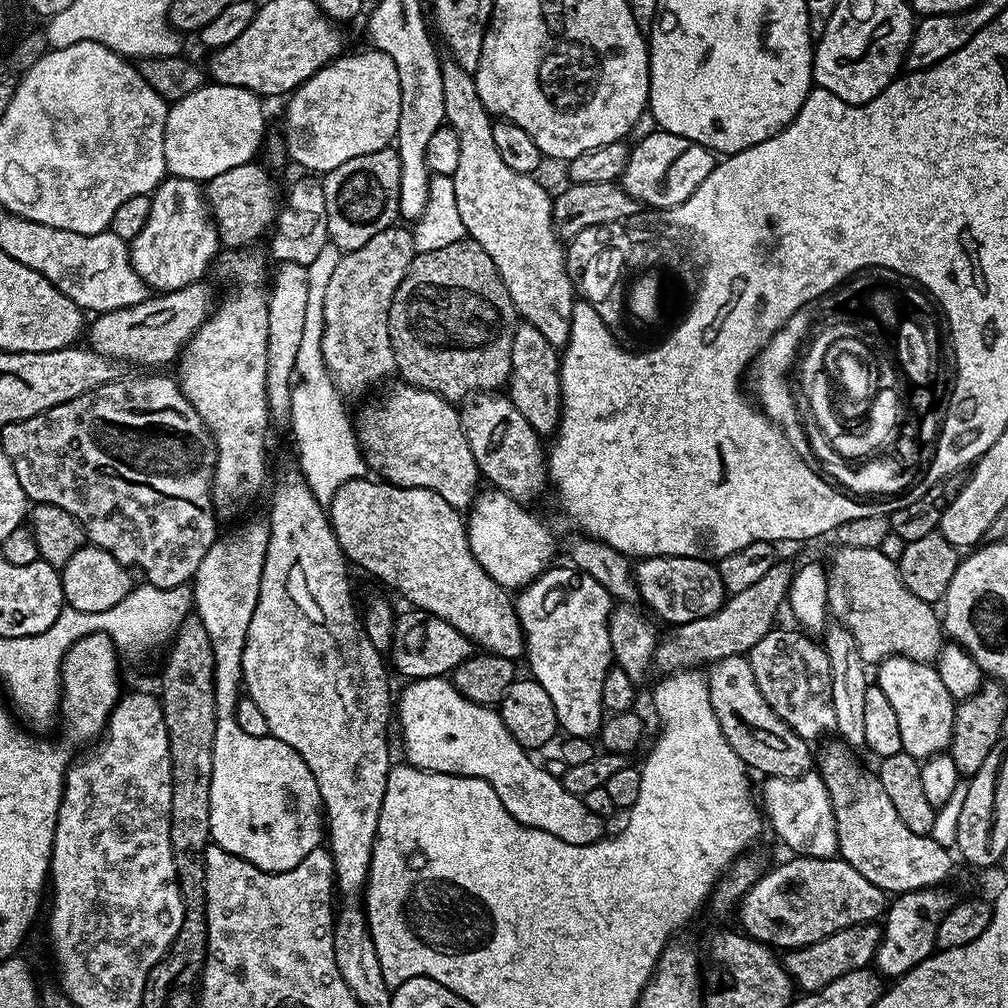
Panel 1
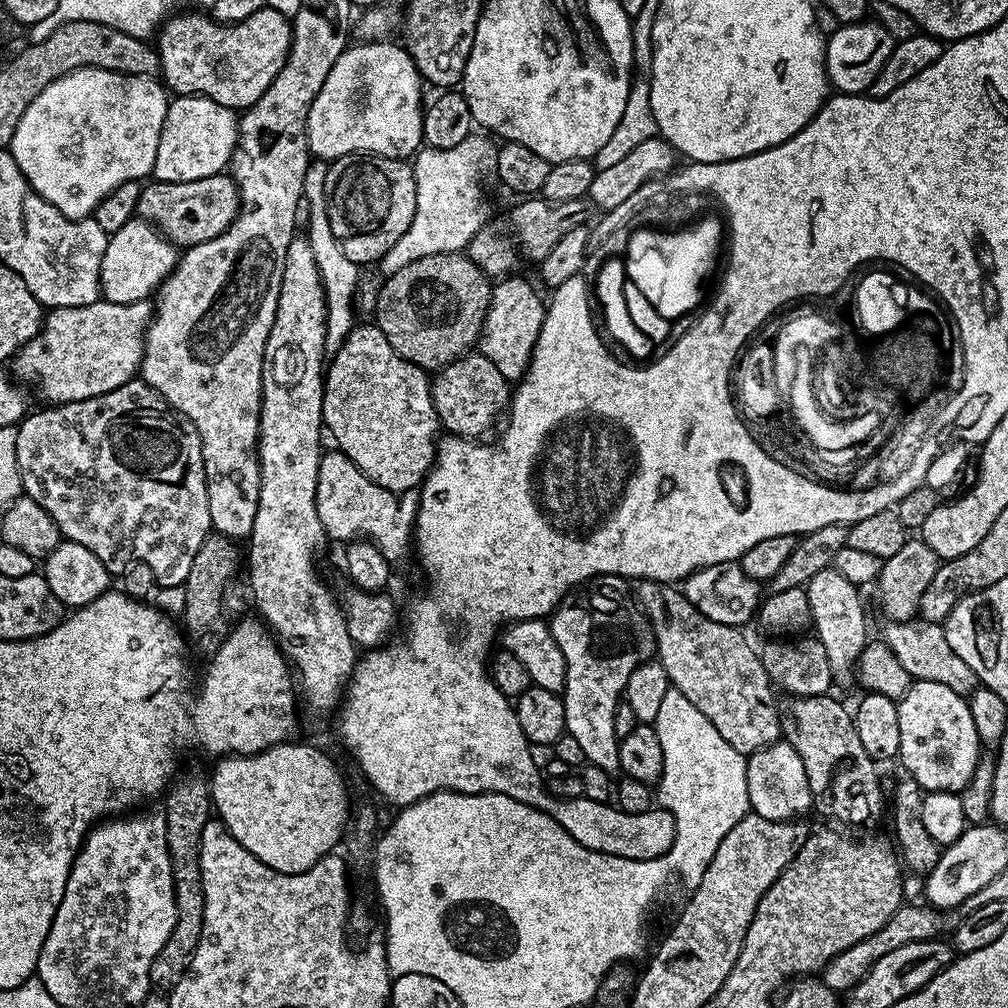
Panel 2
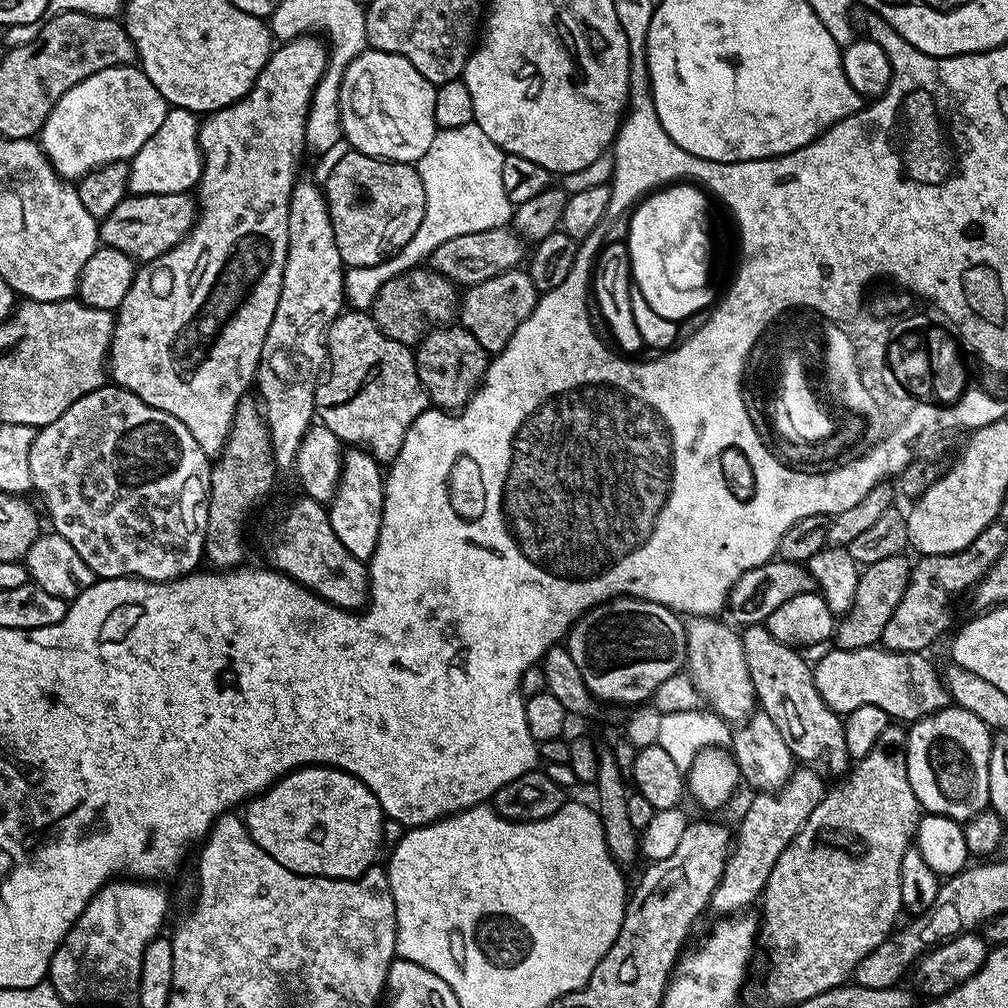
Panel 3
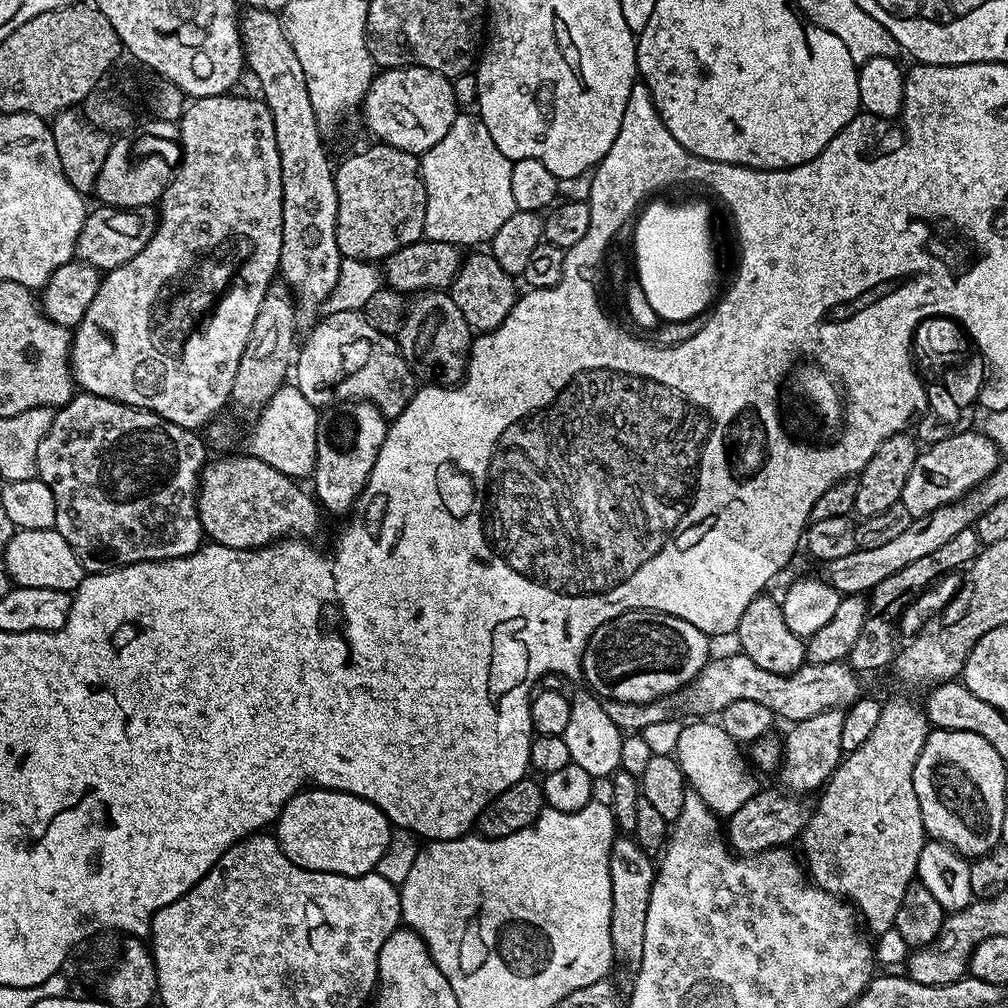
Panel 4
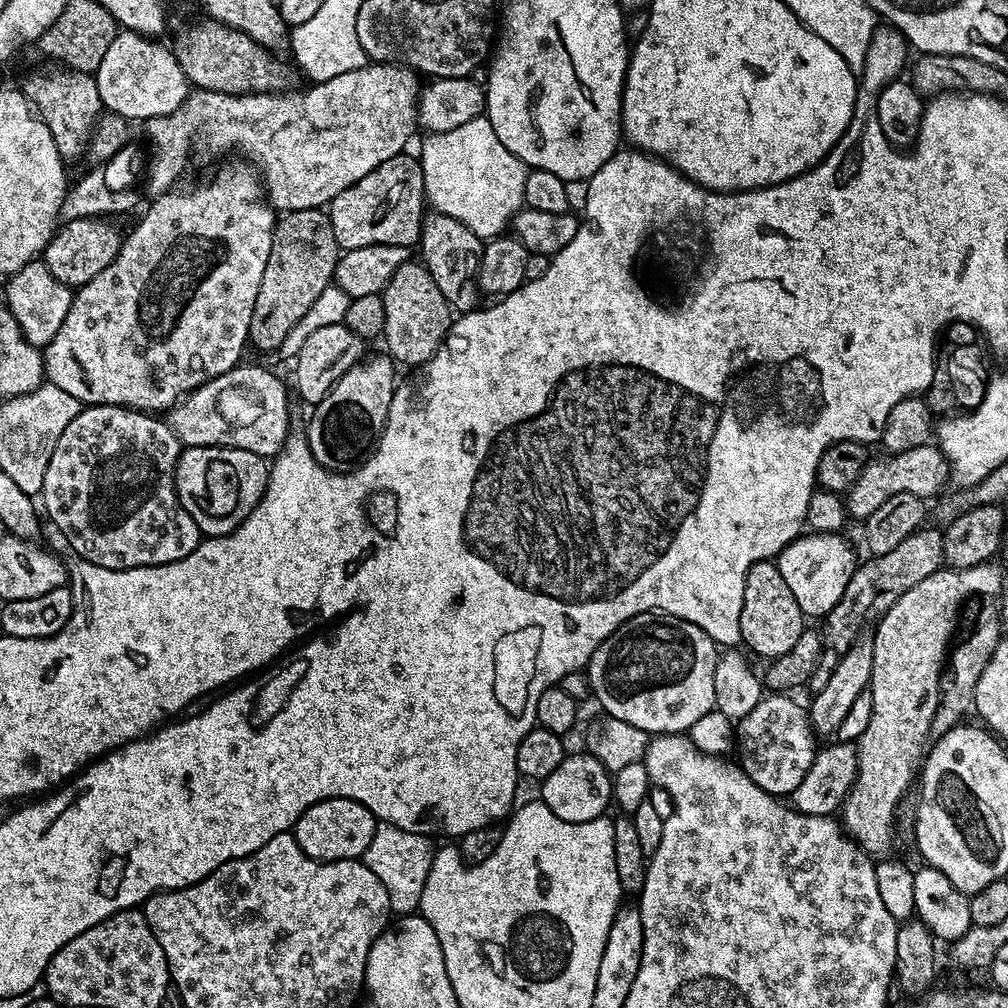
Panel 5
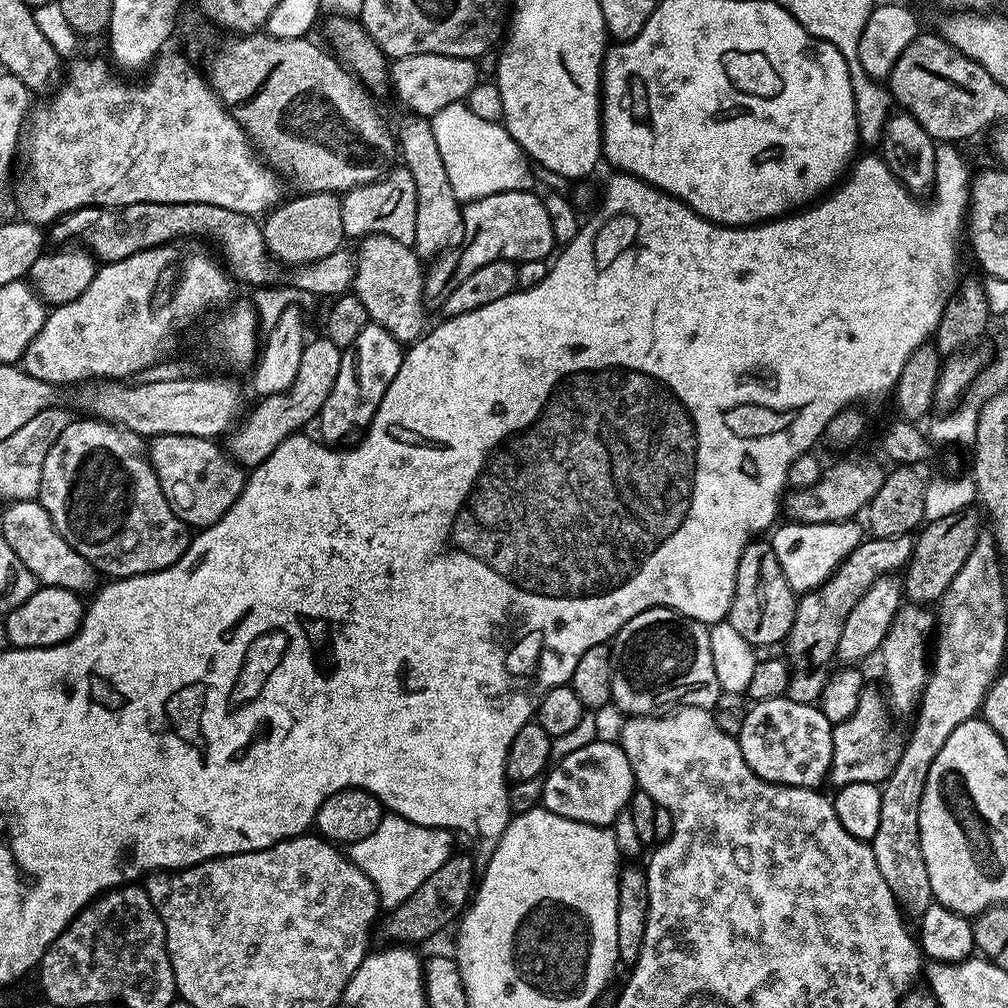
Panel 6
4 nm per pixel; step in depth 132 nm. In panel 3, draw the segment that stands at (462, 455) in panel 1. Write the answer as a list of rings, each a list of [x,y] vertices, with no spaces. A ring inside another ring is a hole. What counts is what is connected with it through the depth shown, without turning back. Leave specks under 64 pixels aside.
[[[344,310],[328,327],[326,337],[327,363],[330,371],[316,390],[316,416],[341,442],[348,446],[359,446],[381,462],[391,462],[402,450],[402,442],[409,439],[414,425],[419,421],[430,401],[422,382],[418,378],[416,357],[413,349],[399,344],[376,329],[371,315],[364,310]]]

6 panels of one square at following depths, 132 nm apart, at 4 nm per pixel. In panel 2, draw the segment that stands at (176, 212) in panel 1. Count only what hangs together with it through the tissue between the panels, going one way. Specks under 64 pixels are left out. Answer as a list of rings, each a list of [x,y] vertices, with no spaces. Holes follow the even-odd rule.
[[[134,218],[122,230],[108,237],[106,254],[102,254],[100,294],[103,299],[119,304],[148,300],[176,268],[178,249],[163,236],[154,224]]]

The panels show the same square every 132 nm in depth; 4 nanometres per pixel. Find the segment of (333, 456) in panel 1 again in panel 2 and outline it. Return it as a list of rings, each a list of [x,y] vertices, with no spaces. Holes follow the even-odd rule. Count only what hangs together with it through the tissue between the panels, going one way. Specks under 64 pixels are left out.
[[[319,158],[313,159],[307,168],[306,179],[303,182],[303,203],[306,211],[308,212],[308,233],[306,233],[306,239],[311,250],[314,251],[314,260],[318,264],[318,270],[323,282],[324,300],[327,302],[327,330],[326,338],[324,339],[325,351],[330,354],[336,353],[339,350],[342,342],[348,337],[349,330],[355,327],[356,318],[354,318],[354,306],[356,307],[356,297],[360,286],[358,286],[358,278],[360,276],[361,269],[359,265],[350,261],[346,254],[342,253],[340,243],[334,238],[334,232],[330,228],[328,207],[325,200],[325,180],[328,173],[327,161]]]

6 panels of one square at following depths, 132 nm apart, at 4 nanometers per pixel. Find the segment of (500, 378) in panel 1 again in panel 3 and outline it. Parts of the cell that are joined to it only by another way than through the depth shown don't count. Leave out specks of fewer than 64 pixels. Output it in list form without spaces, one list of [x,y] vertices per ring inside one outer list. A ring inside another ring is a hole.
[[[421,266],[398,274],[378,290],[370,309],[376,329],[399,344],[415,346],[437,326],[448,326],[457,319],[461,293],[442,274]]]

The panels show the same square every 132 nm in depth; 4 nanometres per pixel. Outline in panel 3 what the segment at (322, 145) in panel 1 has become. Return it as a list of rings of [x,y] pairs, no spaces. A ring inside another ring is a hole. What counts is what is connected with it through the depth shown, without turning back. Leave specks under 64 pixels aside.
[[[361,52],[350,66],[346,66],[340,80],[340,131],[343,139],[348,140],[351,151],[376,156],[380,160],[415,165],[422,154],[430,150],[430,142],[434,142],[438,131],[434,114],[436,90],[437,85],[418,74],[406,58],[389,52]]]

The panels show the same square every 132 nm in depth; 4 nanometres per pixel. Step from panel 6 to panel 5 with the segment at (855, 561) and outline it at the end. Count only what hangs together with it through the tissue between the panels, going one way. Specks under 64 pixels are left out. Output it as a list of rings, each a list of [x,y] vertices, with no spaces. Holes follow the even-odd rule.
[[[939,527],[927,528],[911,532],[905,540],[898,542],[898,546],[894,546],[894,550],[890,550],[890,554],[868,558],[865,564],[863,561],[854,570],[850,582],[846,582],[846,590],[842,593],[838,606],[834,606],[834,610],[823,617],[824,652],[820,655],[820,665],[806,685],[809,693],[814,694],[826,686],[838,654],[846,651],[863,633],[860,631],[867,620],[879,620],[886,610],[890,610],[890,606],[894,606],[894,602],[898,602],[898,598],[902,598],[902,594],[906,594],[906,590],[910,590],[910,586],[922,582],[922,578],[930,578],[930,574],[934,574],[944,564],[944,533]]]

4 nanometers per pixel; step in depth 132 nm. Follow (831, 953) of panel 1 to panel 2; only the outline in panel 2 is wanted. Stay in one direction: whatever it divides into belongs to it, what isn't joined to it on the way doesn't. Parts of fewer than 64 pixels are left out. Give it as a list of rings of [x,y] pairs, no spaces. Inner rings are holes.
[[[905,903],[889,918],[886,926],[882,926],[882,930],[870,934],[870,938],[862,938],[862,942],[854,942],[854,946],[842,950],[837,956],[830,958],[830,962],[825,964],[822,969],[824,984],[830,986],[830,990],[834,990],[838,994],[846,994],[868,973],[870,966],[874,966],[874,962],[878,962],[878,958],[882,958],[882,954],[890,954],[890,950],[898,950],[898,946],[906,946],[910,942],[935,940],[951,933],[956,927],[958,916],[955,911],[941,910],[925,906],[923,903],[920,904]]]

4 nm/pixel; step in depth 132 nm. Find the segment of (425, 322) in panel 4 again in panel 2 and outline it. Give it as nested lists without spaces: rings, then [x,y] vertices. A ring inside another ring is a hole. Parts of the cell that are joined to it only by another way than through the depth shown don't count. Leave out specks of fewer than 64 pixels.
[[[473,350],[459,356],[431,377],[432,401],[445,433],[465,438],[484,438],[496,424],[496,419],[505,415],[510,404],[510,382],[490,362],[490,358]]]

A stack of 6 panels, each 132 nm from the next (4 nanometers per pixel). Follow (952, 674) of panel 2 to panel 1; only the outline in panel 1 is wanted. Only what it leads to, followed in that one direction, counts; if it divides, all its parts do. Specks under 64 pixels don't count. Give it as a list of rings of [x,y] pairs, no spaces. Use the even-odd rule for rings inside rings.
[[[836,548],[836,557],[832,565],[827,565],[828,574],[828,610],[831,619],[842,625],[850,634],[854,634],[854,642],[858,646],[858,654],[865,665],[876,666],[887,656],[905,656],[923,664],[932,664],[940,655],[946,643],[946,633],[942,627],[941,617],[931,604],[922,602],[918,594],[910,594],[900,577],[900,566],[895,559],[887,556],[880,548],[854,549]]]

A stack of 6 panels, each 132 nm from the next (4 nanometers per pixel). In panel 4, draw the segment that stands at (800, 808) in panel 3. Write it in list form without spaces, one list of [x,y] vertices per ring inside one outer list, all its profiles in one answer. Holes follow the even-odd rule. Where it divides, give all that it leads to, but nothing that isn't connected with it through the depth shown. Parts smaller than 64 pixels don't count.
[[[831,708],[822,714],[814,714],[809,720],[797,720],[791,725],[788,737],[784,736],[783,760],[780,761],[778,776],[785,789],[792,794],[815,793],[823,789],[834,770],[845,755],[842,750],[842,722],[845,709]]]

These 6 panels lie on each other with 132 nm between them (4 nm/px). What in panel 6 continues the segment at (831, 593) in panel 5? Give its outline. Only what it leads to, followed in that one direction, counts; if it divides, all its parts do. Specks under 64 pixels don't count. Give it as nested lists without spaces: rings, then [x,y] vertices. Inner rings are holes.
[[[852,522],[847,525],[848,536],[842,537],[837,544],[831,544],[828,539],[831,538],[833,529],[829,525],[787,523],[784,525],[781,523],[771,533],[770,543],[778,558],[778,566],[782,566],[782,574],[786,574],[786,582],[790,582],[793,592],[797,594],[812,592],[826,583],[836,572],[837,566],[849,556],[853,548],[860,545],[861,540],[866,536],[865,529],[861,525],[860,529],[856,522]]]

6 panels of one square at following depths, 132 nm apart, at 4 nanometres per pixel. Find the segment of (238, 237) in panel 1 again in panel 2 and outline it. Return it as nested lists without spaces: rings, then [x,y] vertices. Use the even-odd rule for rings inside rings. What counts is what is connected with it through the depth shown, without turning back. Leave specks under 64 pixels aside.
[[[221,174],[198,178],[194,182],[166,182],[156,180],[144,184],[142,198],[138,198],[136,216],[156,225],[160,233],[177,249],[193,248],[210,238],[218,238],[236,220],[240,209],[240,195],[231,175]]]

